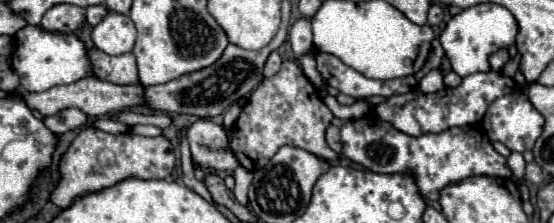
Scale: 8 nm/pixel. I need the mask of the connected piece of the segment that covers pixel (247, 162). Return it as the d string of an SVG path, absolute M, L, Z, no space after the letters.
M286 60L276 76L264 78L250 94L246 106L242 108L234 128L232 128L232 152L236 154L240 166L246 170L260 170L268 164L268 160L278 152L280 146L298 146L306 152L334 162L342 156L328 148L326 144L326 128L332 122L332 112L322 102L318 90L304 76L302 68L294 60Z

